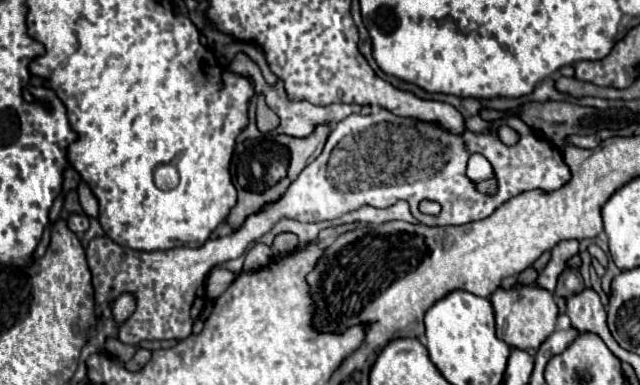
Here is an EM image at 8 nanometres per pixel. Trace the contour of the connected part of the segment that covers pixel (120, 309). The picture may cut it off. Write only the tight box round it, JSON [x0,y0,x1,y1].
[113,293,135,327]

